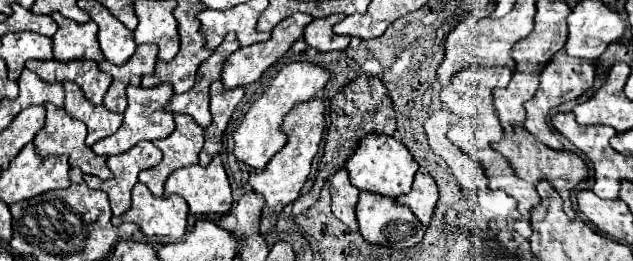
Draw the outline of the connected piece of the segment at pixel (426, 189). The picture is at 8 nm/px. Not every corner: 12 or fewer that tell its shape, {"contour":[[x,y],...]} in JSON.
{"contour":[[418,173],[412,191],[396,201],[426,227],[438,203],[430,175]]}

